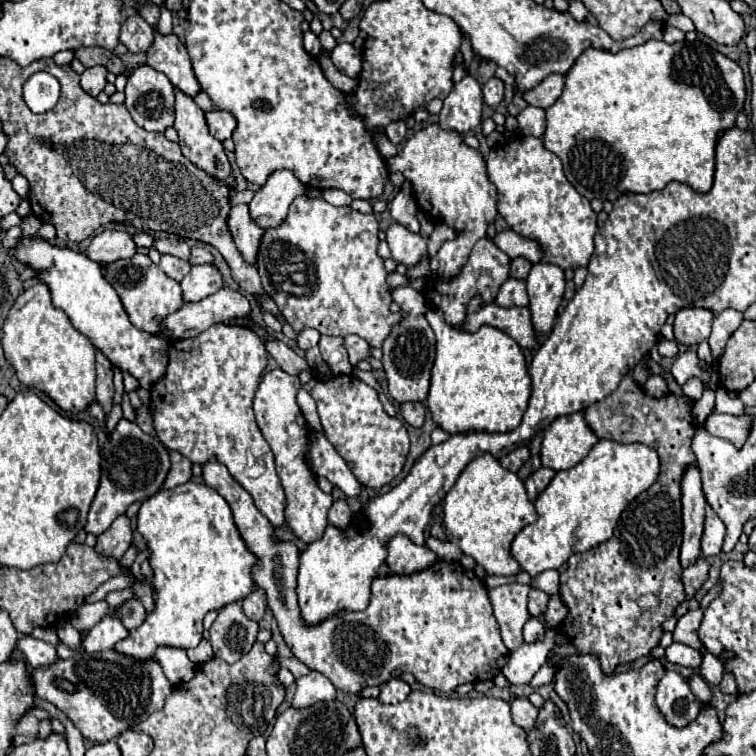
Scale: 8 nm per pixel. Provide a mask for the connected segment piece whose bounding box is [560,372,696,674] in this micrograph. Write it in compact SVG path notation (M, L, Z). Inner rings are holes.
M632 372L624 376L616 392L588 406L582 414L598 438L612 438L624 444L640 442L652 446L660 458L658 480L626 506L614 536L588 552L572 554L568 568L560 574L560 598L570 610L560 624L562 634L572 638L580 654L596 654L602 670L612 674L618 664L650 654L662 636L660 624L686 600L678 558L682 540L680 482L688 464L696 462L690 450L696 424L690 398L668 394L652 400L636 384ZM648 594L656 598L656 604L642 608L640 598Z

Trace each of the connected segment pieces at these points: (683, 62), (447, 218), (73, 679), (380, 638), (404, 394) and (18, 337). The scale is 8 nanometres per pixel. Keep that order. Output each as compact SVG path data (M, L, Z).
M648 40L646 44L640 44L640 46L616 52L616 54L596 50L596 48L588 48L588 50L582 52L582 56L576 60L576 64L566 74L566 86L564 86L562 96L556 100L554 106L550 106L546 110L544 146L562 160L566 178L572 182L572 186L582 196L586 196L590 200L600 198L600 200L614 202L616 198L620 198L622 194L628 194L628 192L650 194L654 190L662 190L668 182L674 182L674 180L688 184L698 194L706 194L712 188L712 182L714 182L714 150L716 150L716 142L718 142L718 138L720 138L720 134L724 130L730 130L734 126L736 116L744 110L744 102L746 102L746 84L744 84L742 68L734 60L726 58L724 54L710 48L702 40L694 40L694 42L682 40L682 42L674 42L674 44L668 44L664 40Z
M430 124L406 142L402 154L386 159L386 163L390 172L400 170L412 182L418 210L424 216L456 230L456 238L446 240L434 258L436 262L430 262L430 274L444 280L458 276L468 262L472 246L486 236L486 228L494 224L498 214L496 186L488 180L482 154L466 146L456 130L442 130L438 124Z
M114 650L94 654L84 652L68 660L56 660L52 668L30 670L30 676L36 696L60 708L84 738L96 742L108 742L124 730L138 726L152 712L160 710L166 696L172 692L172 684L156 660L136 662Z
M206 462L202 476L230 504L236 528L248 550L256 556L252 580L256 588L264 590L286 646L310 670L328 676L338 690L358 694L366 686L380 686L402 672L410 672L422 686L450 694L466 682L494 680L504 668L510 652L500 640L488 590L472 570L462 568L458 562L436 560L426 570L408 576L388 574L376 578L366 610L344 610L320 624L304 624L296 598L296 572L300 564L296 544L276 540L274 526L254 506L250 494L230 476L224 464Z
M408 286L396 288L392 292L392 298L402 308L404 320L392 326L392 332L386 336L382 344L382 350L384 350L382 364L384 364L384 372L388 380L388 394L396 402L408 402L408 400L422 402L422 390L428 390L430 386L430 370L434 364L434 344L436 344L434 332L428 320L424 318L428 306L426 306L424 296Z
M36 282L24 290L12 306L2 332L2 346L8 362L14 366L22 384L34 386L48 394L64 412L84 412L96 398L96 370L94 370L94 346L78 332L64 310L58 310L50 302L50 290L44 282Z

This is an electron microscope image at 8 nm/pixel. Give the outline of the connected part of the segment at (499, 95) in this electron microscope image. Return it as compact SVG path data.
M490 78L484 86L482 86L482 92L484 92L484 102L490 106L490 108L496 108L502 98L504 98L504 82L500 78Z

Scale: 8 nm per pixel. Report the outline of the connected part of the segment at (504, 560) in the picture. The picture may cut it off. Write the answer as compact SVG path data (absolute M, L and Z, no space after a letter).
M492 454L474 458L444 498L444 526L450 532L450 542L456 542L466 556L472 556L488 574L496 576L516 576L520 572L520 564L510 554L510 544L536 518L524 482L514 472L504 470Z

